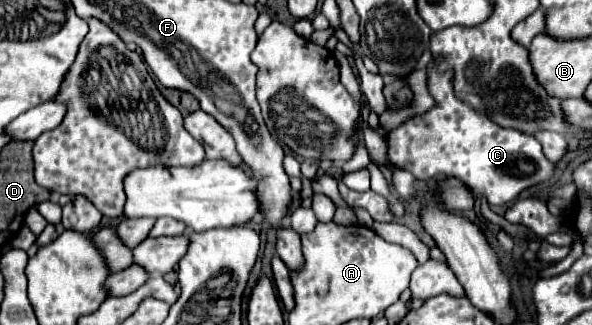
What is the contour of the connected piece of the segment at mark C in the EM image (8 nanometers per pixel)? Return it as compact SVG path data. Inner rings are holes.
M432 63L428 65L428 89L436 99L434 109L408 119L398 129L390 131L388 157L394 165L420 179L438 173L452 175L464 181L476 199L484 195L488 205L514 203L524 189L544 183L554 175L554 163L546 159L536 139L528 139L526 135L520 135L520 131L496 127L496 123L484 115L476 115L476 111L452 95L448 75L432 75Z

